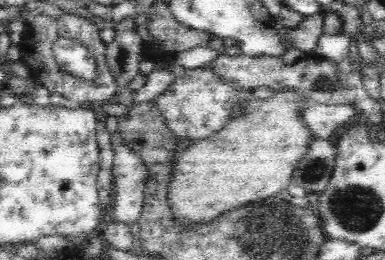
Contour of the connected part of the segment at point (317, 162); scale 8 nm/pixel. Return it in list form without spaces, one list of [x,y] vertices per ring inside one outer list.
[[[315,138],[311,141],[306,155],[299,161],[293,175],[293,183],[303,187],[307,193],[320,194],[329,185],[336,156],[335,144]]]

